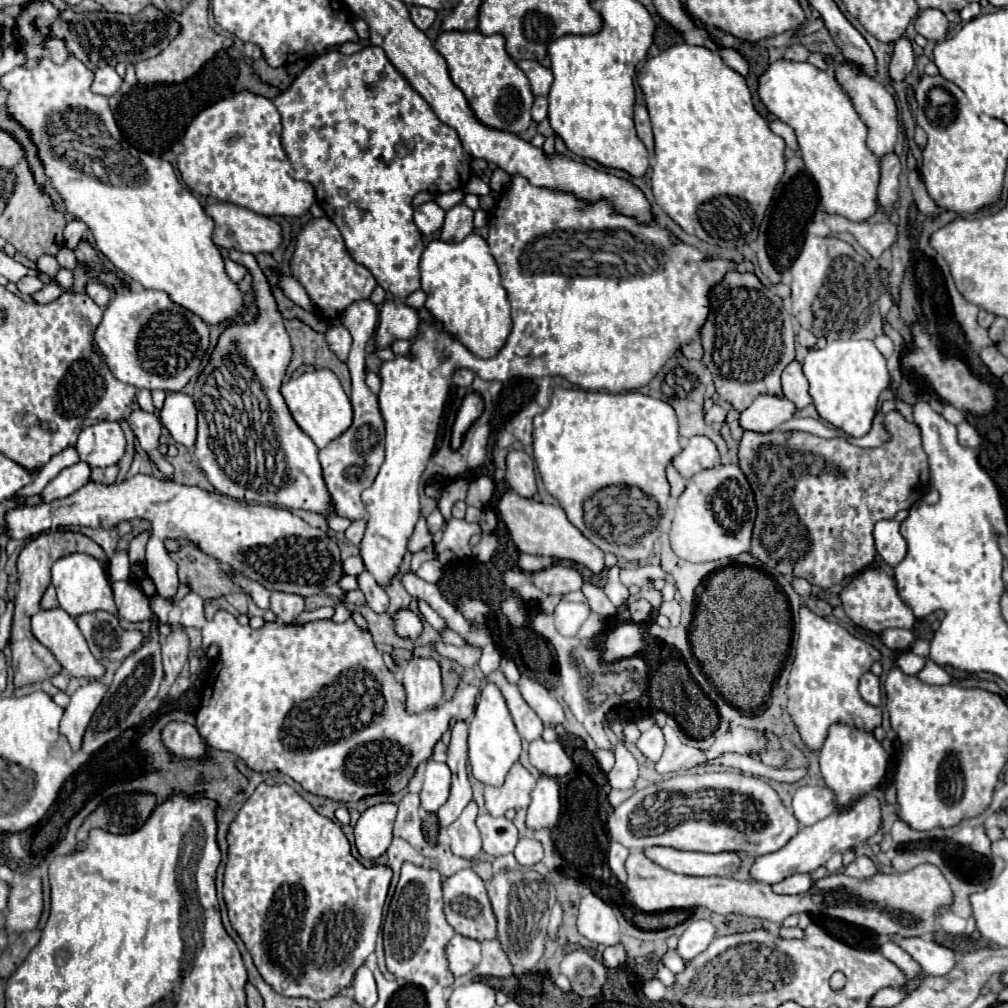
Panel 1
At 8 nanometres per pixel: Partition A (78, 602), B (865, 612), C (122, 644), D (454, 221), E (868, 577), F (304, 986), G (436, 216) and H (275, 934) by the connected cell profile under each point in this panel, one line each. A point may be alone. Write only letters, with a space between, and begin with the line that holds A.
A
B E
C
D
F H
G

